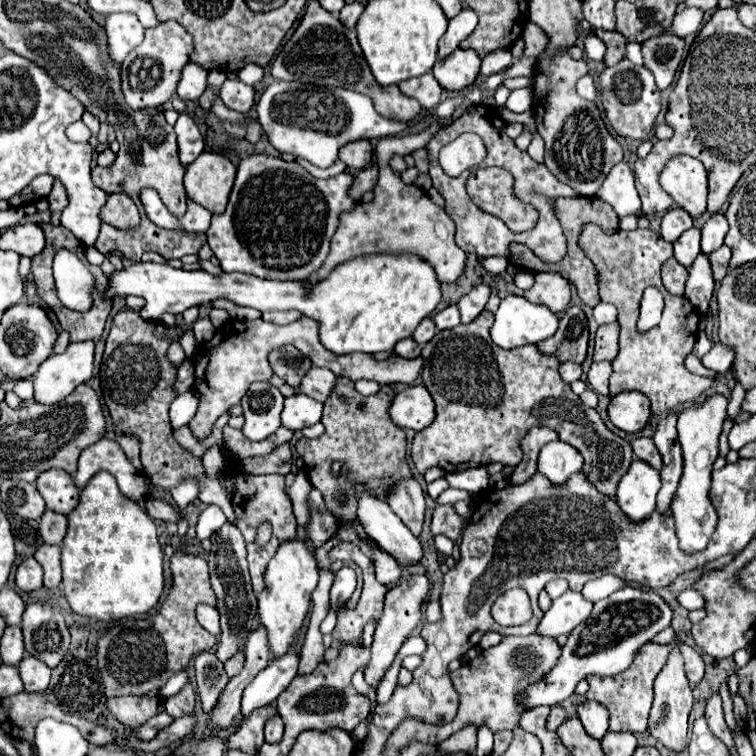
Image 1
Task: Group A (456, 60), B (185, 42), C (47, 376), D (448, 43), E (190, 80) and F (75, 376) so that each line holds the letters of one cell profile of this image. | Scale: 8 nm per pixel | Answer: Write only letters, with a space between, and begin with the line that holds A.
A
B
C F
D
E

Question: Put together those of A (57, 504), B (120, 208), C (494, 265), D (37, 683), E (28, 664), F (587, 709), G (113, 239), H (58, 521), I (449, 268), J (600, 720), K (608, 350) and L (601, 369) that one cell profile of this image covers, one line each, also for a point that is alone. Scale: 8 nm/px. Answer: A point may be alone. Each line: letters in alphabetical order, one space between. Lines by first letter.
A
B
C
D E
F J
G
H
I
K
L

